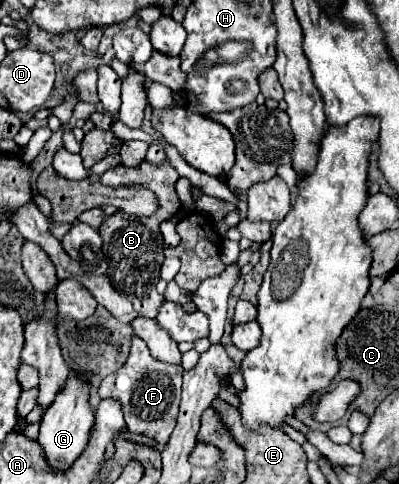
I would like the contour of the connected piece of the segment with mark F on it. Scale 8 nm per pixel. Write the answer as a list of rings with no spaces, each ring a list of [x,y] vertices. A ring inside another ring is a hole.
[[[132,336],[130,356],[126,364],[102,380],[98,394],[100,398],[114,398],[122,404],[128,432],[146,434],[158,442],[168,442],[178,418],[180,388],[182,388],[182,366],[162,364],[154,360],[146,344],[138,336]]]

